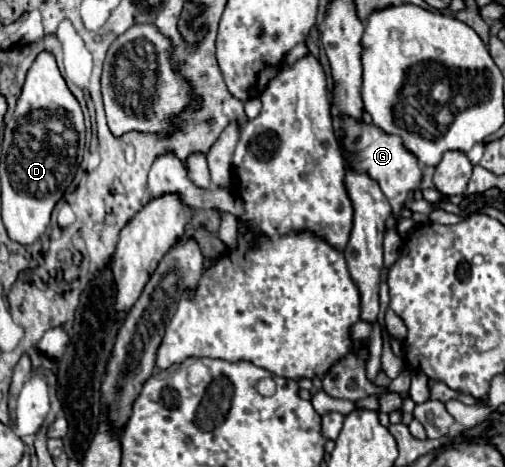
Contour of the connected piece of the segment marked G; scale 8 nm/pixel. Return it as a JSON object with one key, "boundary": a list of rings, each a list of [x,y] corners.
{"boundary":[[[345,119],[345,137],[341,141],[345,147],[345,155],[349,159],[349,165],[355,171],[365,171],[369,173],[375,181],[379,181],[381,191],[387,195],[395,217],[401,211],[401,205],[407,201],[409,193],[419,187],[421,181],[421,167],[415,163],[413,155],[407,155],[403,151],[403,145],[395,135],[383,135],[375,125],[365,125],[365,123],[355,123],[353,119]]]}

